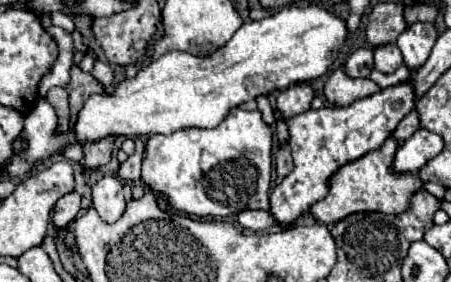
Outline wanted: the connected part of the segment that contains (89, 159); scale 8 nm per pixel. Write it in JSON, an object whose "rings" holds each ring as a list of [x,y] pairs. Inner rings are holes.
{"rings":[[[106,136],[106,138],[100,138],[98,142],[82,142],[84,158],[80,160],[80,166],[86,170],[106,166],[114,150],[114,140],[116,136]]]}

